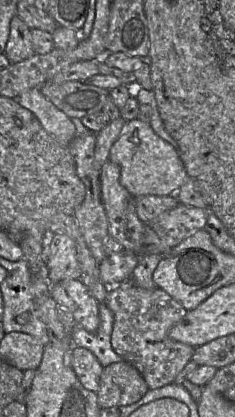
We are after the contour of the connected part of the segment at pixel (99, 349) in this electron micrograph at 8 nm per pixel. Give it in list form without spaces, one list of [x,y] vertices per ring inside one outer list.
[[[99,304],[100,324],[95,332],[88,332],[78,324],[70,332],[74,347],[83,347],[91,351],[103,368],[123,361],[111,345],[114,316],[105,304]]]

